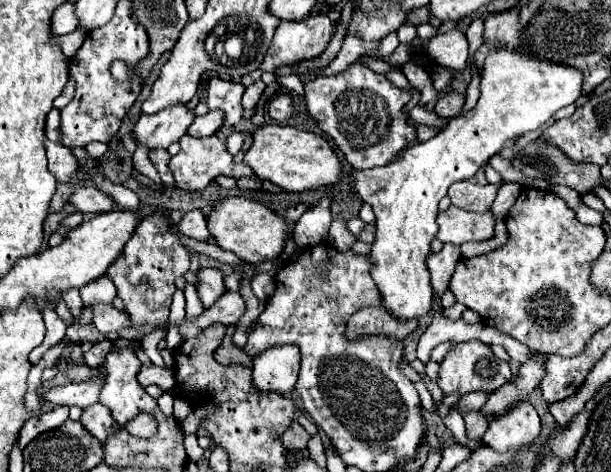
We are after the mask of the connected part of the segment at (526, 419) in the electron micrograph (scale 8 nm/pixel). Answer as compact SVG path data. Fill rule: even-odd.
M522 399L512 407L512 411L504 411L504 415L492 415L488 431L484 433L484 441L496 449L522 449L534 443L540 435L540 417L534 405L528 399Z

